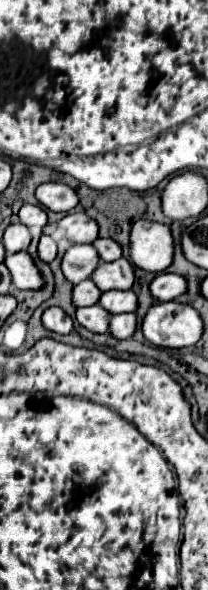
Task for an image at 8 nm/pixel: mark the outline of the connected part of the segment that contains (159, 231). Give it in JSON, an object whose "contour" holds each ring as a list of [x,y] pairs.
{"contour":[[[136,220],[130,228],[130,262],[148,272],[164,272],[172,264],[174,240],[166,224]]]}

